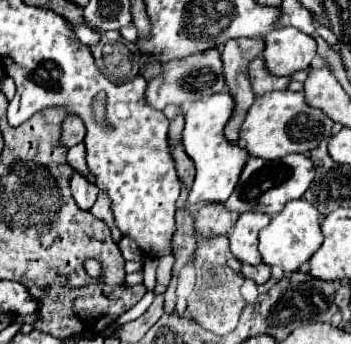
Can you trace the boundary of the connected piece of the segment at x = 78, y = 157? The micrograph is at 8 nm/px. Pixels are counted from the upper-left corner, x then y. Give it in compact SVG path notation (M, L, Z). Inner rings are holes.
M83 142L77 144L77 146L73 146L73 148L69 148L67 160L69 160L69 164L71 164L75 170L83 172L83 176L85 176L89 182L95 182L95 176L89 172L87 162L85 162L85 144L83 144Z

